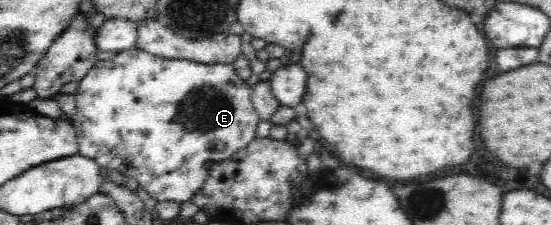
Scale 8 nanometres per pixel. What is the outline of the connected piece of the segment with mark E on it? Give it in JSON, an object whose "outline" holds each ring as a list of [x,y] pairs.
{"outline":[[[132,47],[130,50],[117,53],[111,60],[98,61],[96,66],[91,68],[88,74],[81,80],[79,88],[75,93],[76,113],[70,118],[77,134],[78,154],[94,160],[102,168],[117,170],[120,174],[128,176],[128,178],[134,178],[138,182],[139,188],[145,190],[152,198],[159,202],[172,200],[182,203],[186,202],[186,200],[190,201],[190,198],[202,188],[208,174],[209,164],[212,164],[214,161],[224,161],[231,158],[232,154],[236,154],[236,152],[242,150],[244,146],[248,146],[248,143],[255,139],[254,133],[261,120],[258,118],[253,103],[250,101],[251,88],[245,84],[245,80],[240,77],[240,74],[236,74],[232,65],[205,65],[204,63],[192,62],[186,59],[162,58]]]}

